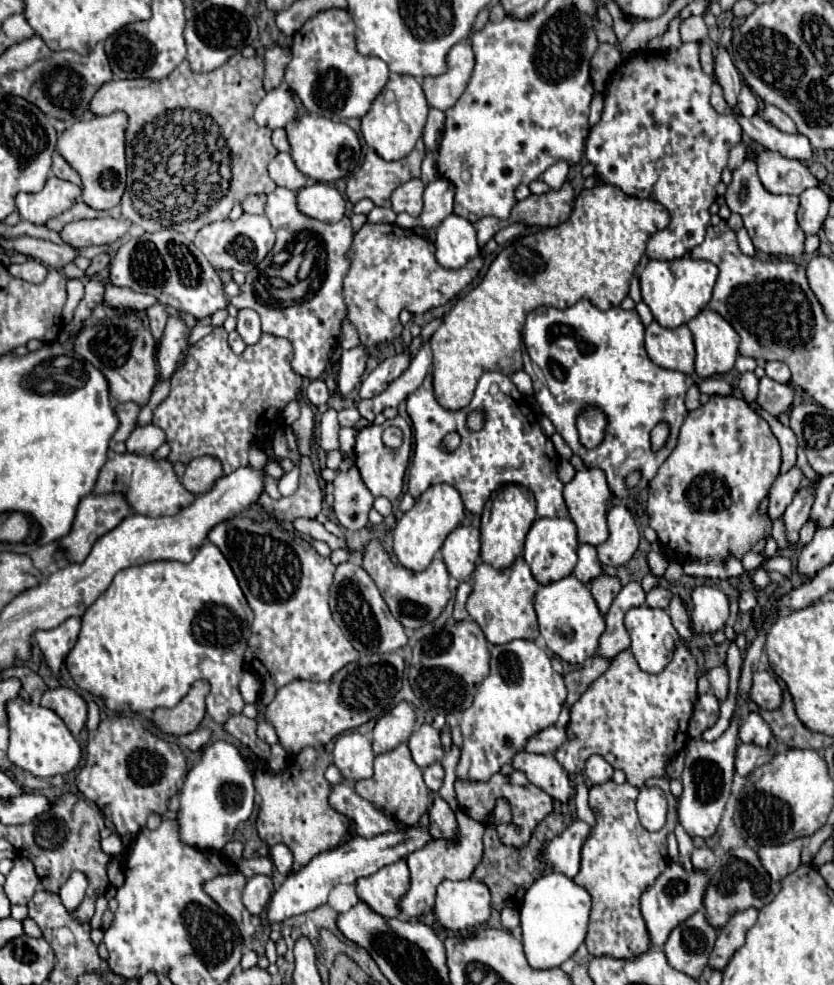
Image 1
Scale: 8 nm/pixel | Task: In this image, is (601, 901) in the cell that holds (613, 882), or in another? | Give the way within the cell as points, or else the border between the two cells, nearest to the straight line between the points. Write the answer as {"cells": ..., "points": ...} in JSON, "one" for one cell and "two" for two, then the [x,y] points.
{"cells":"one","points":[[609,892]]}

